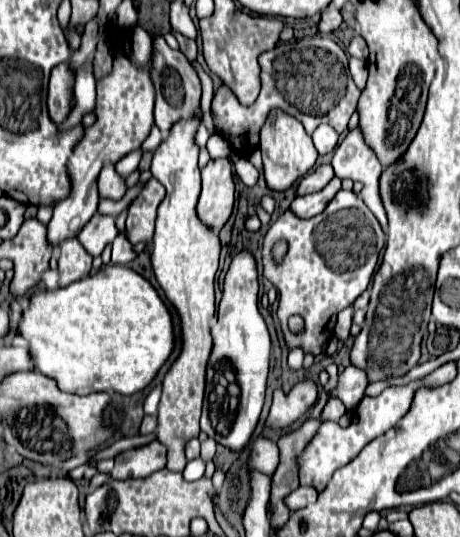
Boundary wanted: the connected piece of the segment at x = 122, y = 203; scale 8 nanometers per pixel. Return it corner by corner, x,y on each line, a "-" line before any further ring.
134,185
120,201
112,201
112,199
100,199
100,205
98,205
98,211
102,211
102,215
114,215
114,217
118,217
118,213
122,211
122,209
126,209
128,207
128,203
138,195
142,191
142,187
140,185

